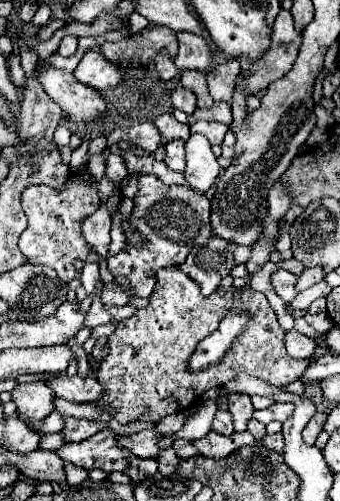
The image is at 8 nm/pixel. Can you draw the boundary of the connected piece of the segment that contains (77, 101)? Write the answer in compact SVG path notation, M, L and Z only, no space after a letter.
M46 67L38 73L38 81L72 121L92 121L106 109L98 91L78 83L76 77L64 69Z

